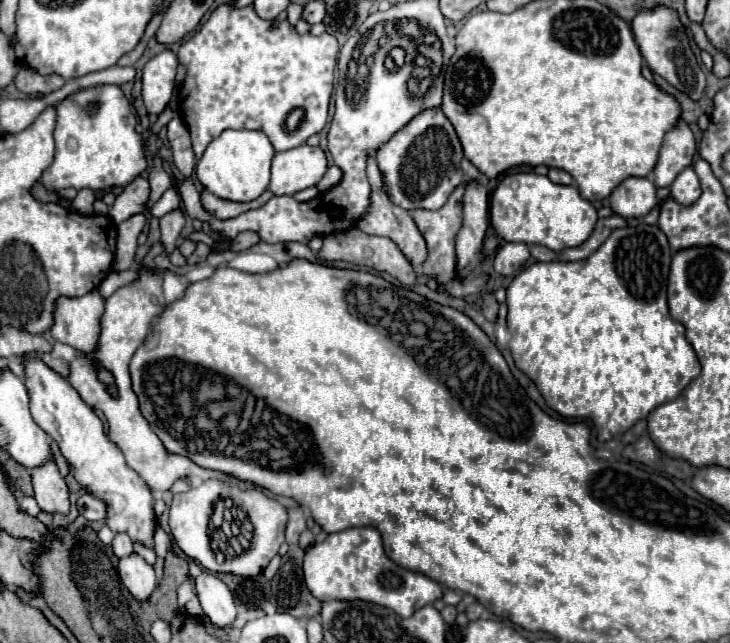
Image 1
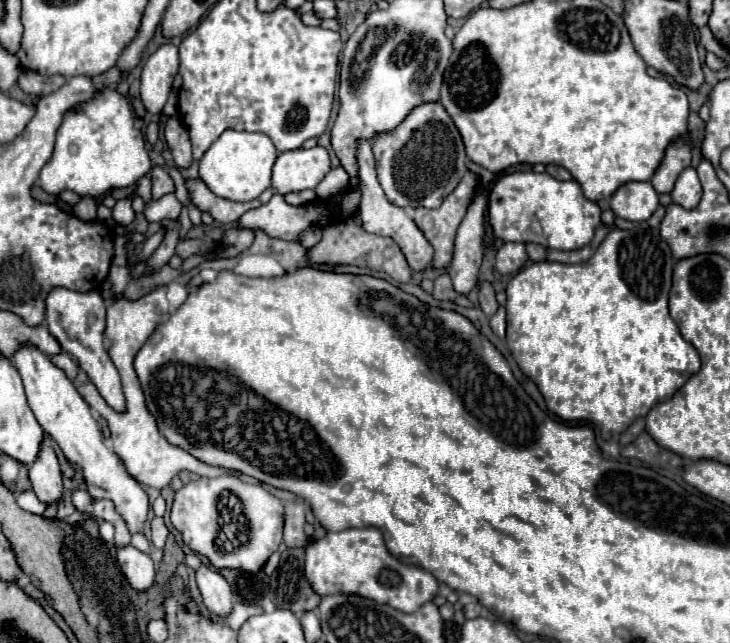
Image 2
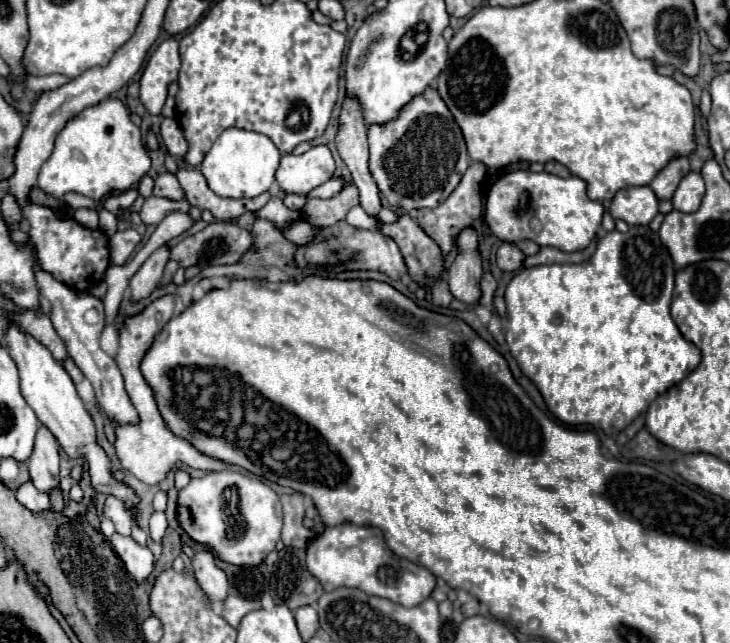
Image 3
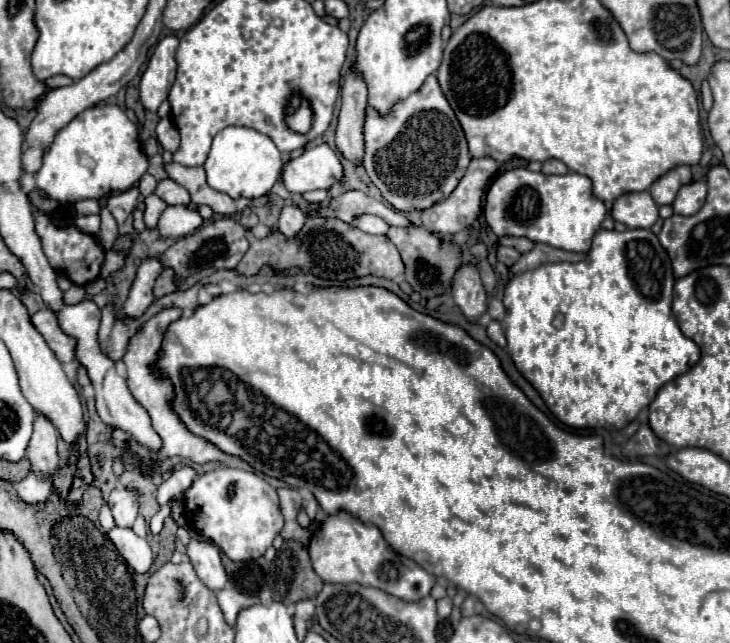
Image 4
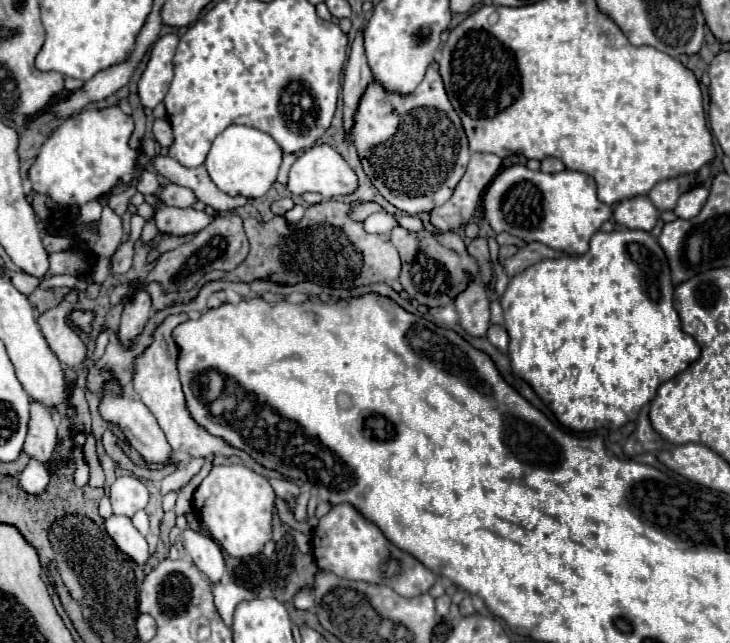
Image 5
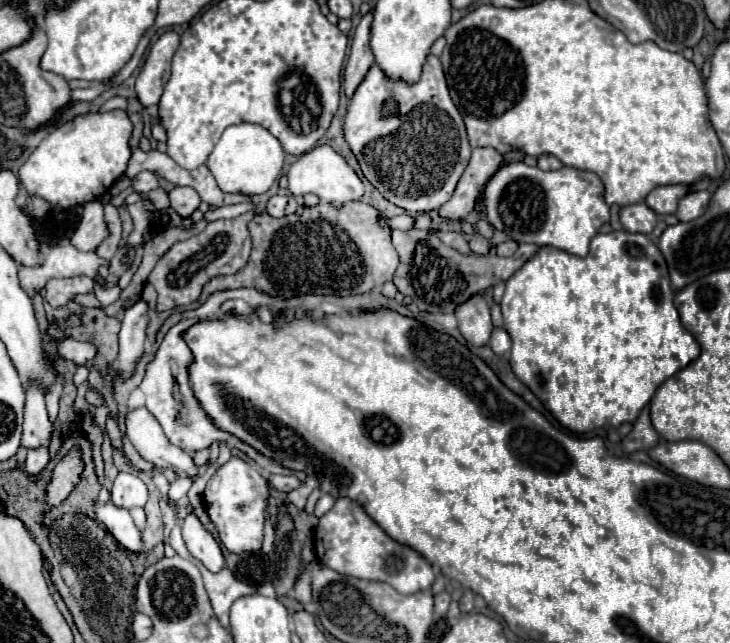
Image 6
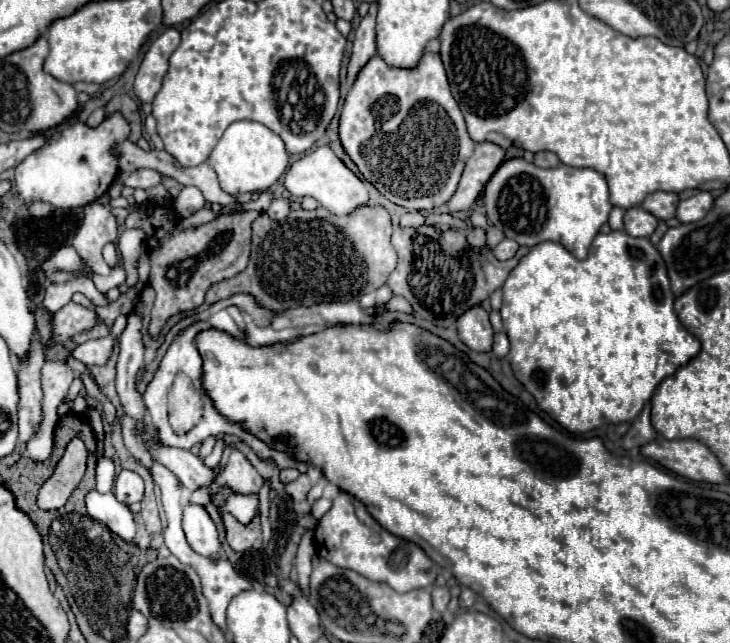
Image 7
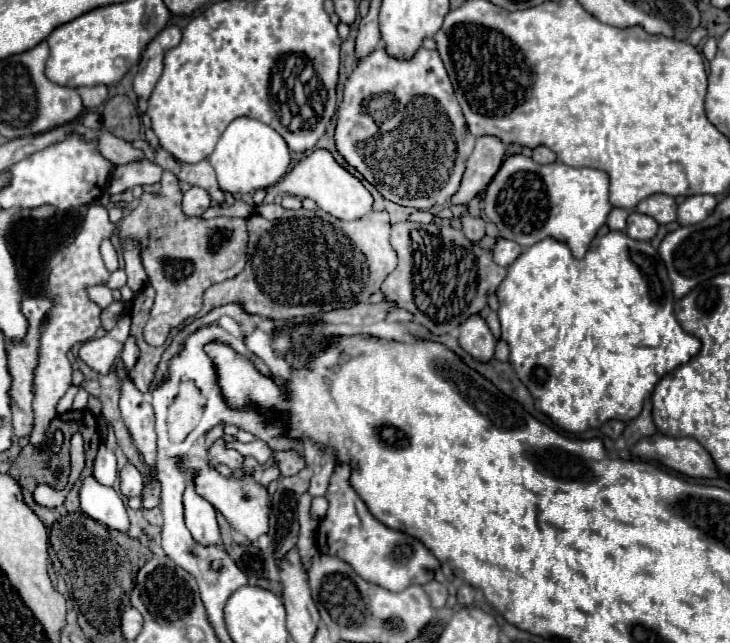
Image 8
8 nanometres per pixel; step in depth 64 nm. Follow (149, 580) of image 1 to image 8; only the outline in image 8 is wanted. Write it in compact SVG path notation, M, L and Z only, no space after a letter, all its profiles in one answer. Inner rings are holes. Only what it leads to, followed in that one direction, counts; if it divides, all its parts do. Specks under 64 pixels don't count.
M94 476L82 478L80 486L80 508L96 522L126 532L130 526L126 504L122 496L110 488L100 484Z

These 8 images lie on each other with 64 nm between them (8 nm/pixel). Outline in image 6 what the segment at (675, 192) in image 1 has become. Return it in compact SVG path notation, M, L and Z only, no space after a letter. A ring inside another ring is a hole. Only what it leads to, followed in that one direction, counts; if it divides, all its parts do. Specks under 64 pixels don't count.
M706 190L690 192L680 200L678 210L676 210L676 218L680 222L692 222L704 214L708 202L710 202L710 192L706 192Z

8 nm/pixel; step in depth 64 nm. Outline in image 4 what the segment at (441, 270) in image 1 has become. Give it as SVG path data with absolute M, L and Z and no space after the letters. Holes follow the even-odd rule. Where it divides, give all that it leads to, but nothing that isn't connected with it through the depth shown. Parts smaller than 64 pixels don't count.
M474 158L470 162L470 166L466 168L464 178L460 180L460 184L456 186L456 190L440 204L434 204L432 208L426 208L422 212L422 226L430 232L434 232L436 236L444 238L446 234L456 234L460 230L466 230L472 226L472 222L478 218L480 208L482 208L482 196L484 190L488 186L490 176L494 176L498 170L498 162L494 158Z

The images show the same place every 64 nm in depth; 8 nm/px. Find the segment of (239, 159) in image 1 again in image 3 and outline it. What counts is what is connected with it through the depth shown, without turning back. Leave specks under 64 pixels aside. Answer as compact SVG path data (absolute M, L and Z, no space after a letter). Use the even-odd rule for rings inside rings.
M226 128L206 154L200 170L204 172L208 186L218 196L228 198L254 198L262 192L270 190L276 182L276 170L280 166L280 150L274 146L274 142L258 132L242 130L242 128Z

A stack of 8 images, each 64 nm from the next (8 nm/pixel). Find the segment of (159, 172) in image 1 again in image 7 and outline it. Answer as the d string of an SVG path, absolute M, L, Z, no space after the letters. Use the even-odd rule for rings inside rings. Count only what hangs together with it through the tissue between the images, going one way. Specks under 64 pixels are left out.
M186 186L174 200L172 200L172 208L180 218L188 218L194 212L202 210L206 206L206 200L202 196L202 192L196 186Z

